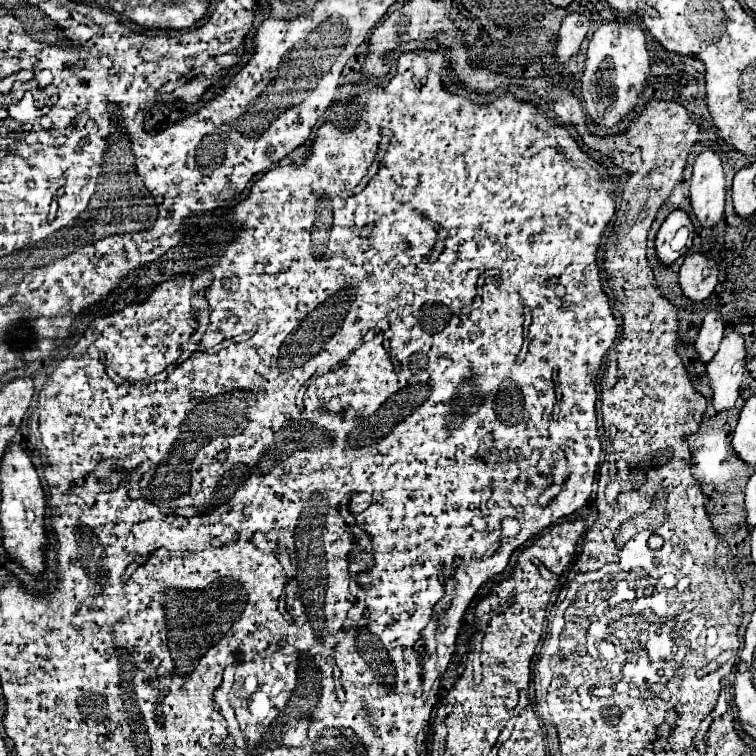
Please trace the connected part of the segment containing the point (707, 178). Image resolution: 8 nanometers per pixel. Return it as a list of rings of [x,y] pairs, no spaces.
[[[702,151],[694,161],[692,181],[690,181],[690,203],[694,217],[706,225],[714,227],[724,213],[726,197],[726,175],[722,159],[716,151]]]

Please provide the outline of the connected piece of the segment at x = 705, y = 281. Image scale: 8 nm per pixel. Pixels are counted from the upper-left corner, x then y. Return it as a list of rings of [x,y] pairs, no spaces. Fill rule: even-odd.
[[[690,251],[678,271],[678,281],[684,295],[692,301],[704,301],[718,284],[718,270],[716,261],[700,251]],[[712,267],[710,275],[704,275],[702,269]]]

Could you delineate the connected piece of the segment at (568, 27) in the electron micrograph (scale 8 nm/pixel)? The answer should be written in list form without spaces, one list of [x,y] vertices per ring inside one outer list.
[[[568,13],[564,17],[558,33],[558,45],[554,51],[560,63],[568,61],[572,55],[578,53],[578,47],[584,41],[588,29],[590,29],[590,21],[582,13]]]

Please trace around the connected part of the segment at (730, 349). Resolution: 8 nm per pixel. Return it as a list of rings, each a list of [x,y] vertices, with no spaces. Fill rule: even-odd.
[[[728,329],[728,333],[720,343],[718,353],[706,367],[714,391],[712,403],[718,411],[734,407],[738,399],[738,387],[742,383],[744,359],[746,359],[746,345],[742,333],[738,333],[736,329]]]

